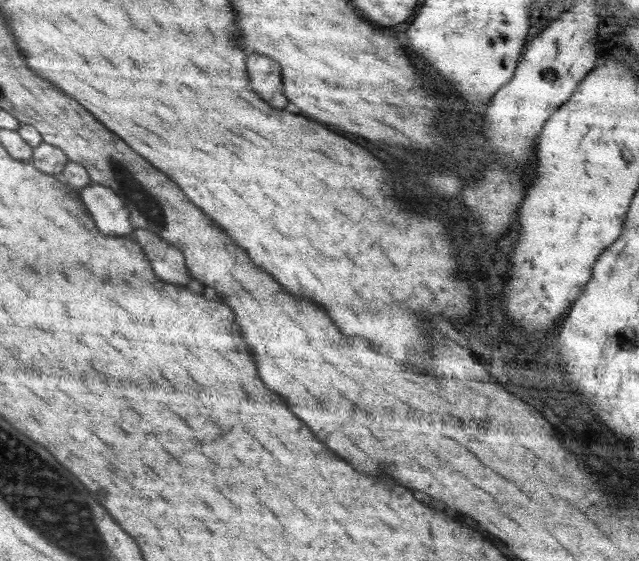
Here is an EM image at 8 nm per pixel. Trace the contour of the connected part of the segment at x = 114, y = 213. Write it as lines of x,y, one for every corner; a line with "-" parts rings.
91,185
78,191
85,207
93,215
95,227
105,235
127,235
131,233
128,207
114,190
104,185

